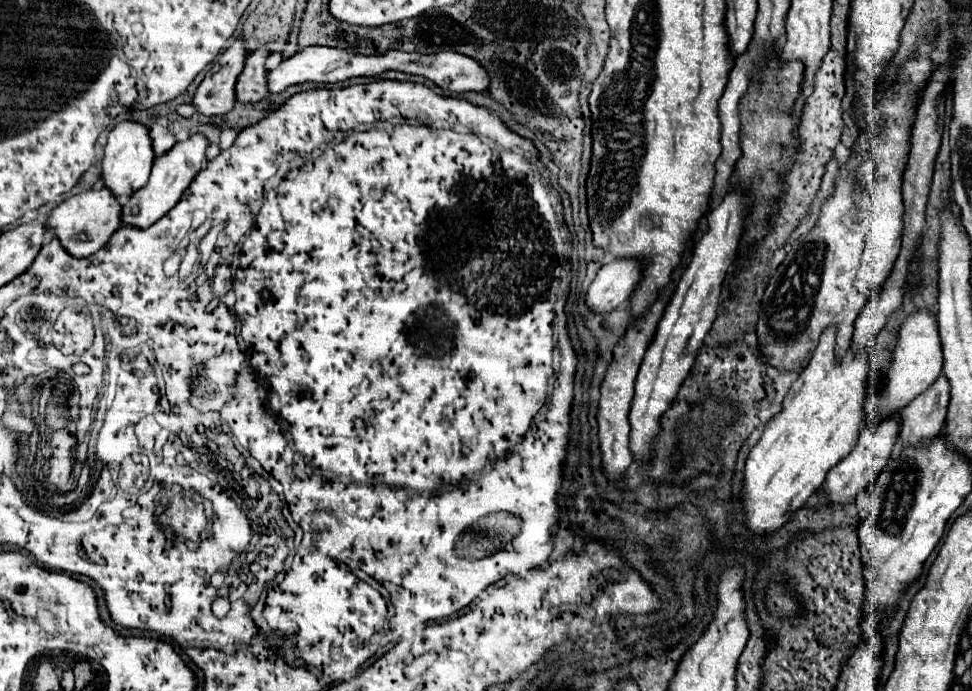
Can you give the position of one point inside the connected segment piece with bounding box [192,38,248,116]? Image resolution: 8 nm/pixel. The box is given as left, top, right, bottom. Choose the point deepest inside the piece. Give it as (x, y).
(217, 95)

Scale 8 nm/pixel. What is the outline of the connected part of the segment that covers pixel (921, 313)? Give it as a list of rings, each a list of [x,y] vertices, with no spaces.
[[[918,310],[910,314],[910,318],[904,320],[900,332],[898,332],[898,344],[894,350],[892,366],[886,374],[884,390],[880,394],[875,394],[872,386],[874,381],[870,380],[868,386],[868,400],[866,400],[866,414],[868,414],[868,424],[878,426],[888,414],[894,414],[908,406],[920,392],[924,392],[936,378],[942,374],[942,346],[938,338],[938,324],[936,318],[926,310]]]

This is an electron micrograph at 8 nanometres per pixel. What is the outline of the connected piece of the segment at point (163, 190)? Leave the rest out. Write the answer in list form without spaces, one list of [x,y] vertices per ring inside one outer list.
[[[192,134],[188,140],[178,142],[172,146],[166,154],[158,156],[152,166],[150,182],[138,190],[138,194],[132,194],[130,200],[122,208],[122,224],[126,226],[136,226],[136,228],[148,228],[156,220],[160,220],[168,210],[172,210],[178,200],[182,198],[182,192],[190,186],[190,182],[196,178],[196,174],[206,166],[206,150],[210,142],[204,134]]]

